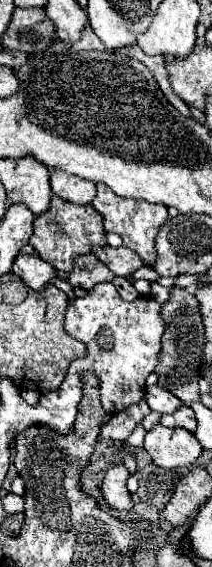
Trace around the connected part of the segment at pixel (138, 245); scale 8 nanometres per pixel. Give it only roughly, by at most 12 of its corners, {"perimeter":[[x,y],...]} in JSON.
{"perimeter":[[104,183],[92,201],[106,231],[146,265],[168,209],[114,195]]}

